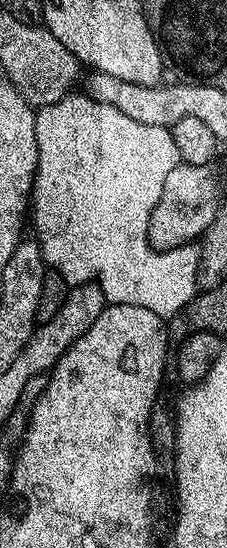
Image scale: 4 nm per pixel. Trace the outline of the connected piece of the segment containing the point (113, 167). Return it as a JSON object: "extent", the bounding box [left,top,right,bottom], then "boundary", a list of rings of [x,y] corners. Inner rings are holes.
{"extent":[29,97,197,318],"boundary":[[[80,97],[71,100],[72,98],[64,98],[58,100],[53,106],[45,106],[44,108],[38,109],[33,116],[33,152],[35,152],[39,157],[34,157],[33,160],[33,179],[31,182],[31,190],[29,193],[29,224],[35,227],[34,239],[39,245],[39,254],[43,257],[43,263],[48,269],[56,271],[58,275],[64,280],[67,286],[74,286],[77,284],[90,284],[92,281],[96,280],[101,282],[101,287],[103,289],[103,299],[107,304],[128,304],[129,306],[141,306],[145,310],[149,310],[153,314],[157,314],[160,318],[170,318],[176,316],[179,311],[181,311],[190,300],[192,300],[197,295],[197,285],[195,282],[195,269],[197,267],[197,256],[194,251],[191,250],[176,250],[174,252],[157,252],[151,246],[145,242],[141,242],[141,237],[147,231],[147,222],[151,217],[151,211],[153,206],[157,204],[157,198],[161,196],[161,186],[165,186],[165,178],[169,175],[169,170],[173,170],[176,164],[180,163],[179,152],[177,146],[174,145],[174,140],[171,137],[170,131],[168,129],[162,128],[161,126],[145,126],[141,122],[133,122],[133,118],[125,118],[125,114],[121,114],[117,110],[113,110],[105,106],[104,104],[96,104],[94,101],[89,101],[85,98]]]}

